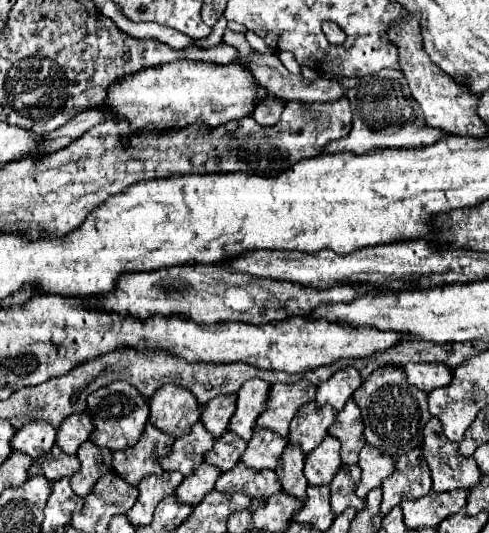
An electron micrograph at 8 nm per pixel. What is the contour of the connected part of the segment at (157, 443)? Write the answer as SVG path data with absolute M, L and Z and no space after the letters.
M147 423L139 441L127 449L113 451L113 471L123 477L129 485L137 485L145 475L161 473L159 457L167 455L173 445L173 437L159 433L151 423Z

